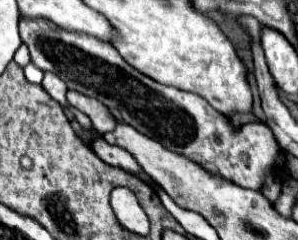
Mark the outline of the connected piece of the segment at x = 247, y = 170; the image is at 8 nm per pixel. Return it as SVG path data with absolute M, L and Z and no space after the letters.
M25 17L19 21L19 33L21 41L27 43L31 51L33 65L43 71L57 73L69 89L99 99L127 125L155 141L161 141L165 149L173 149L173 153L189 157L205 171L253 191L261 191L267 175L277 173L277 155L281 155L281 147L267 125L251 121L233 127L229 117L213 109L203 97L153 81L129 67L113 45L99 41L97 37L65 33L65 29L45 19L33 21Z

